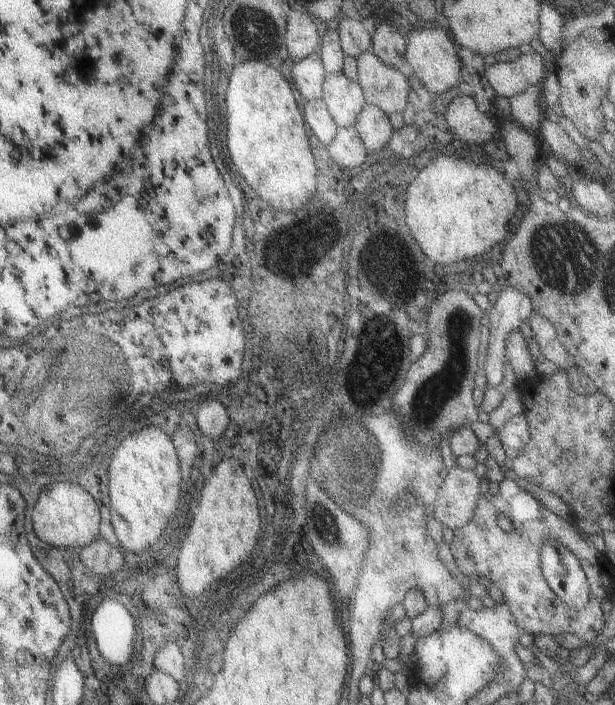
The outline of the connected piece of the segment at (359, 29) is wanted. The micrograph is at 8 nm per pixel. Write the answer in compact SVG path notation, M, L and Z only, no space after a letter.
M340 16L333 25L337 31L341 52L344 56L356 59L361 52L369 50L371 36L360 20Z

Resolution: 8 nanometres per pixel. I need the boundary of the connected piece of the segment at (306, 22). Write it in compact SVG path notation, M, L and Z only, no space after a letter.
M289 9L284 26L286 53L293 63L311 54L316 54L320 38L310 14Z

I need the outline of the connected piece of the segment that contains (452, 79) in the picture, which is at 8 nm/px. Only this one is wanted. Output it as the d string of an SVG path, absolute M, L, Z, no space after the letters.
M442 25L440 28L410 28L404 35L406 48L403 53L405 64L408 64L411 75L415 76L423 88L431 94L441 94L457 84L460 64L455 54L453 43Z

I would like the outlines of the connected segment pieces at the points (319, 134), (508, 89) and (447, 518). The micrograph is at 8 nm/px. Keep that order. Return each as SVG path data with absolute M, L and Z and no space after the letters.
M305 99L303 106L303 120L309 133L311 133L321 144L327 146L337 132L335 123L327 114L323 100Z
M537 52L519 55L509 62L495 62L486 66L485 80L497 96L511 98L521 94L543 79L543 60Z
M457 465L448 469L430 506L430 514L443 528L454 531L471 518L480 494L479 481L473 469Z

